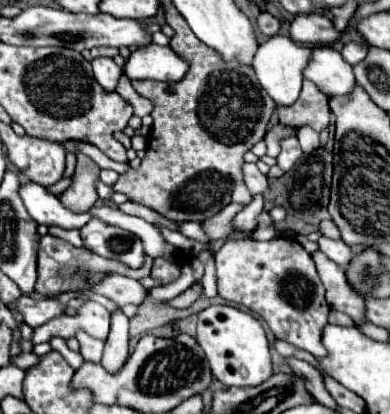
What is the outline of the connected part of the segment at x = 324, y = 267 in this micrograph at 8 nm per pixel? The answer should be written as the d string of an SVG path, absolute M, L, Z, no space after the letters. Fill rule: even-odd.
M316 250L312 254L312 258L316 262L318 274L326 288L326 300L328 300L330 308L348 314L356 326L364 324L366 322L364 300L360 296L354 296L354 292L350 290L346 276L344 276L344 268L338 266L336 262L330 262L320 250Z

